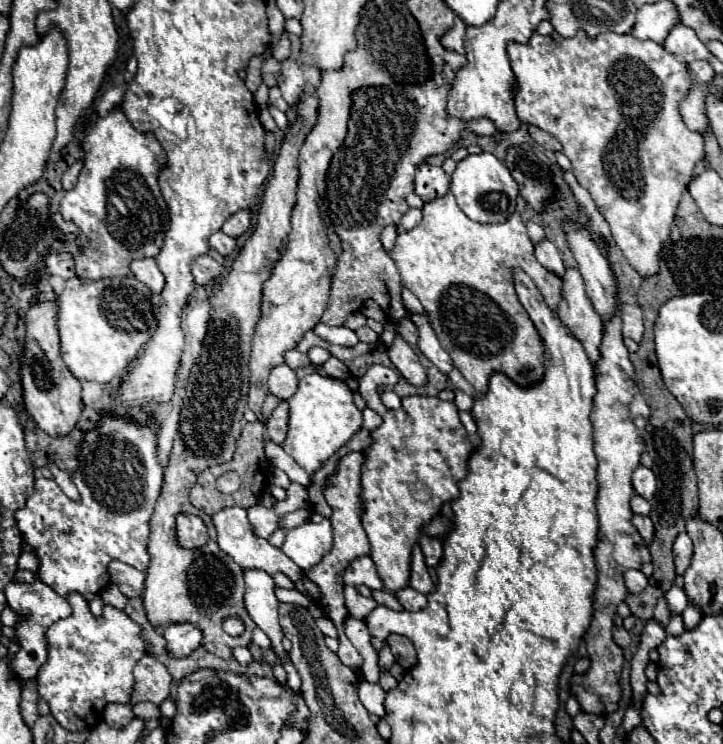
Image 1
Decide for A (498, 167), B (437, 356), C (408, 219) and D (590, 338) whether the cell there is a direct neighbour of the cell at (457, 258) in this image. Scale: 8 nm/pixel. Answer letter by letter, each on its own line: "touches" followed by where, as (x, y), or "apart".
A: touches (476, 220)
B: touches (439, 339)
C: touches (415, 225)
D: touches (559, 294)

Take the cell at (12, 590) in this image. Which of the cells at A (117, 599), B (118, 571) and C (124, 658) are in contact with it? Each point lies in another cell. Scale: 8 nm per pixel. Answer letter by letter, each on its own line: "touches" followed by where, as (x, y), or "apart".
A: apart
B: apart
C: touches (45, 637)

